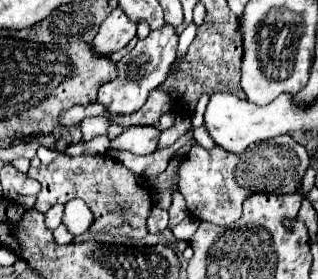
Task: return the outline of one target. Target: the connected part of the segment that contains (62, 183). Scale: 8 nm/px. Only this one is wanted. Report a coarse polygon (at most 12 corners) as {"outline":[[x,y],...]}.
{"outline":[[59,155],[27,175],[46,213],[79,198],[93,235],[143,239],[151,191],[109,155]]}

